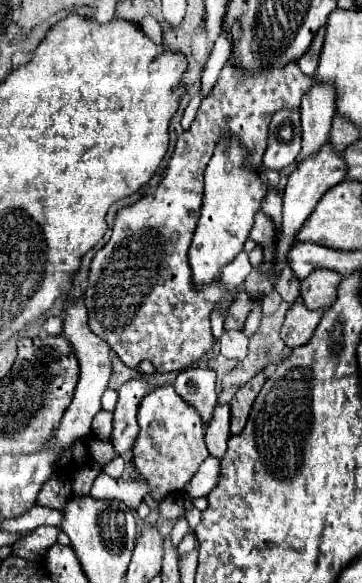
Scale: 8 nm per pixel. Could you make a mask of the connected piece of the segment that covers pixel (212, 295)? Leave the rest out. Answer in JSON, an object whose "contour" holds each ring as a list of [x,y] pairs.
{"contour":[[[228,62],[220,72],[218,84],[212,88],[210,96],[202,100],[202,106],[190,130],[178,136],[174,156],[168,162],[164,180],[152,194],[140,198],[132,206],[124,206],[122,210],[118,210],[112,226],[112,238],[102,250],[98,250],[98,254],[92,260],[84,302],[88,308],[90,330],[96,336],[104,338],[128,368],[136,368],[142,360],[150,360],[156,366],[156,372],[180,372],[188,368],[192,362],[200,360],[214,346],[210,314],[216,308],[220,308],[226,314],[230,304],[236,300],[236,290],[224,290],[220,278],[216,278],[212,284],[202,286],[200,290],[192,286],[188,248],[200,218],[200,206],[204,196],[204,170],[222,134],[238,136],[240,142],[244,142],[244,146],[250,150],[250,164],[258,168],[258,154],[264,154],[260,152],[260,148],[266,146],[266,132],[272,116],[284,106],[298,108],[304,92],[310,86],[312,78],[304,76],[294,62],[284,68],[272,68],[256,74],[246,74]]]}

